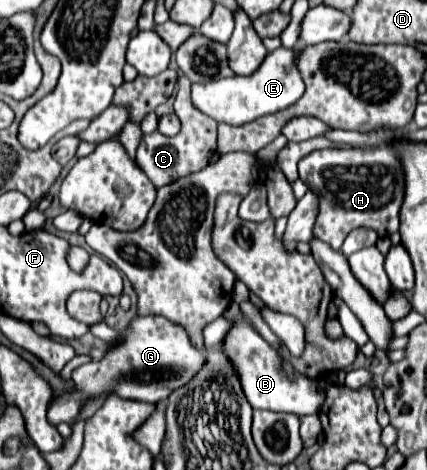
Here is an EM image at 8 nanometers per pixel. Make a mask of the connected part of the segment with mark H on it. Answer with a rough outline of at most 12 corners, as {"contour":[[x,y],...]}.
{"contour":[[314,150],[300,178],[320,198],[314,236],[398,232],[394,152]]}

